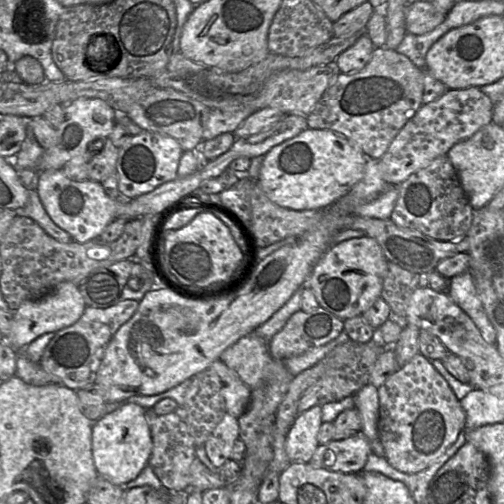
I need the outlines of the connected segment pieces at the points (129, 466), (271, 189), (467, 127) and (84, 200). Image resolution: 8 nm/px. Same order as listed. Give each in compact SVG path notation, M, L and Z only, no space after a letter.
M127 403L93 422L92 456L98 475L118 486L134 480L149 464L152 452L146 409L135 403Z
M307 128L264 156L257 183L275 204L295 211L328 209L365 174L367 157L348 139L330 130Z
M478 87L465 89L448 89L437 100L424 104L415 115L403 126L389 145L386 153L379 161L379 169L388 186L399 186L413 173L428 166L438 157L447 155L448 151L458 142L471 137L483 126L492 121L493 104Z
M48 169L38 174L37 193L41 203L53 220L53 222L66 231L72 239L78 243L86 243L93 239L98 239L104 229L115 219L117 219L117 210L122 202L128 202L132 199L125 199L120 194L120 200L111 199L105 192L102 184L93 180L74 181L70 180L62 169Z

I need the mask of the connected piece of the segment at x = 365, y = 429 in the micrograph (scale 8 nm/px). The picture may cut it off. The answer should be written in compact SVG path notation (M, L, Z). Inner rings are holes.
M367 384L353 396L355 399L355 407L358 409L362 420L361 432L369 440L372 453L379 457L385 457L385 450L378 431L378 388L372 384Z

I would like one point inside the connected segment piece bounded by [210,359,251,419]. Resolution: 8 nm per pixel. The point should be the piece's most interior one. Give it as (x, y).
(237, 395)

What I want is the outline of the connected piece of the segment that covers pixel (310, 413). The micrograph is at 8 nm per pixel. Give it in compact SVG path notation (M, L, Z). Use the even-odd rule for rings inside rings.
M315 405L297 415L285 441L285 451L291 462L310 461L319 446L318 433L322 423L320 405Z

